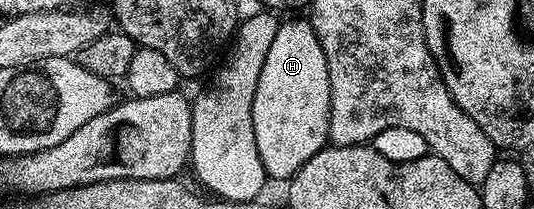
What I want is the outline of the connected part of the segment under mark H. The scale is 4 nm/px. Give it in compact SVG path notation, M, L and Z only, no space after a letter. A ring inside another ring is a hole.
M307 19L287 20L281 23L270 54L266 54L266 66L258 74L258 90L254 90L254 142L258 142L258 154L264 163L264 171L281 182L292 179L314 154L329 143L330 122L330 74L322 42Z

